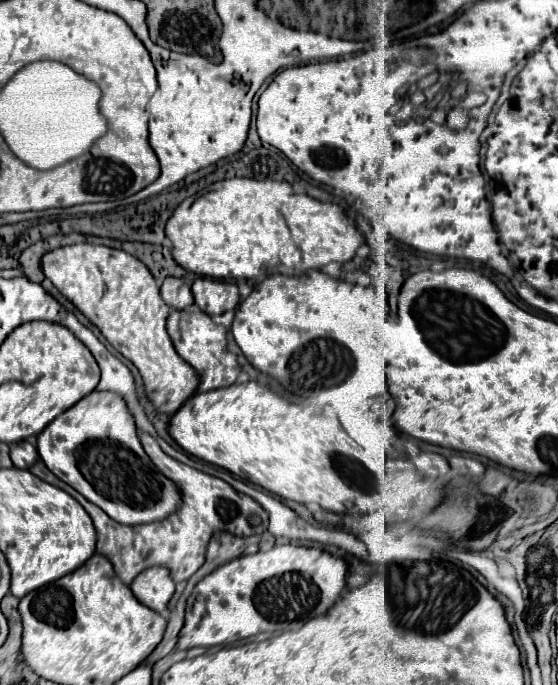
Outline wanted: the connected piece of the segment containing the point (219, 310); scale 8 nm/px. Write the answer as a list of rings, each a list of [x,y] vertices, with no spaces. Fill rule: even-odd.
[[[198,278],[192,284],[192,294],[196,306],[210,316],[218,316],[228,310],[234,310],[240,300],[236,284],[212,280],[212,278]]]

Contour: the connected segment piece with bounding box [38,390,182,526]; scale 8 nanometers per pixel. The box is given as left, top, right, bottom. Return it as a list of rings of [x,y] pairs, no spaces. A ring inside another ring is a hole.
[[[94,390],[50,422],[38,434],[38,454],[52,474],[100,506],[118,524],[158,522],[182,504],[178,484],[154,468],[140,444],[134,416],[124,398],[114,392]]]

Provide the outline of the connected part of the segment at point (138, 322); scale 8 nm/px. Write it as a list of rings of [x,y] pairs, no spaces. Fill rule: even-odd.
[[[74,244],[74,246],[48,252],[42,258],[42,270],[52,280],[52,284],[104,334],[104,338],[114,346],[114,350],[120,352],[124,358],[128,358],[140,370],[144,386],[146,386],[146,394],[160,412],[170,414],[170,416],[176,414],[182,408],[182,404],[198,392],[200,376],[176,352],[166,330],[170,308],[160,298],[154,276],[148,272],[148,268],[140,260],[136,260],[134,256],[128,256],[128,252],[124,250],[116,250],[116,248],[100,246],[100,244]]]

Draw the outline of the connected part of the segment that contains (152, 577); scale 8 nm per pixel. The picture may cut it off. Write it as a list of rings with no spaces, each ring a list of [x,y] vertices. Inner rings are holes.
[[[146,568],[130,584],[130,590],[144,606],[162,614],[174,594],[174,582],[168,576],[168,568]]]

